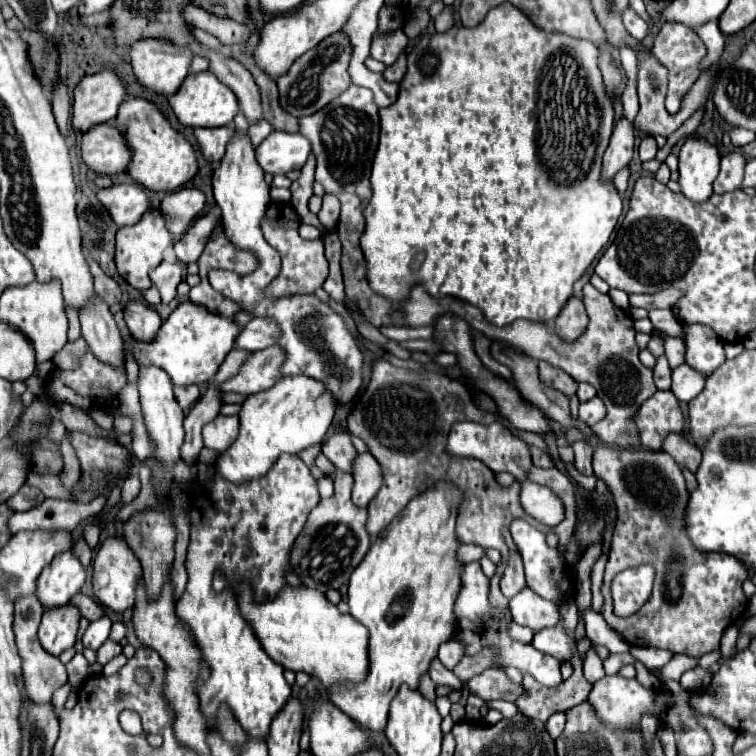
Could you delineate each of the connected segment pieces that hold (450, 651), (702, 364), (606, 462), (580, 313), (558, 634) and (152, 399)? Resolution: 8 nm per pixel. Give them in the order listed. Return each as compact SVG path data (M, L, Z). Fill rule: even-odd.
M446 641L440 645L438 651L438 659L448 667L454 669L458 665L458 661L464 657L464 645L460 645L460 641Z
M682 325L684 345L686 345L686 363L704 375L712 375L716 367L720 367L724 357L724 343L708 329L708 325Z
M598 445L596 451L594 451L594 475L604 481L608 485L608 489L612 491L614 495L614 505L616 505L616 529L614 529L614 535L612 535L612 545L610 545L610 553L608 553L608 563L606 563L606 571L604 571L604 581L602 581L602 595L604 595L604 605L602 605L602 617L604 621L624 637L624 641L628 641L628 645L632 647L656 647L656 649L668 649L672 653L684 653L684 655L690 655L694 659L700 659L702 655L706 653L712 653L720 647L720 637L722 633L726 631L726 627L730 627L732 623L736 623L744 611L746 611L746 597L744 597L744 591L742 591L742 583L748 579L748 569L746 565L738 559L738 557L732 557L728 553L700 553L692 541L688 541L688 535L684 533L684 505L688 505L688 489L686 489L686 481L684 481L684 475L682 475L682 469L680 465L664 451L632 451L632 449L614 449L614 447L608 447L608 445ZM636 563L650 563L656 571L656 577L654 577L654 591L650 595L650 599L642 605L642 609L638 613L634 613L632 617L628 619L622 619L622 617L616 617L614 611L612 611L612 597L610 597L610 581L616 573L624 571L626 567L636 567Z
M572 297L568 305L560 311L560 317L554 321L554 333L566 341L578 339L588 325L588 315L580 297Z
M562 623L558 627L544 629L544 631L536 633L534 639L532 639L532 645L538 651L556 657L558 661L568 661L570 655L572 655L572 641L568 639Z
M140 365L140 375L138 375L138 389L140 389L140 403L142 403L142 413L148 425L150 437L156 441L156 453L152 453L154 459L164 461L168 467L172 467L174 461L180 459L180 447L184 441L184 413L180 411L180 405L174 401L174 385L170 377L162 369L156 369L156 365Z

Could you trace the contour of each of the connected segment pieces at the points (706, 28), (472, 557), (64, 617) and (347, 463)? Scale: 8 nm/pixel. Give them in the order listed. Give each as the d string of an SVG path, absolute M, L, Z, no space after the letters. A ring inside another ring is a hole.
M708 21L700 27L692 27L700 37L704 45L706 45L707 54L700 62L700 70L704 71L715 61L718 61L722 57L722 51L724 51L725 36L720 31L718 21Z
M460 545L458 549L458 557L462 563L472 563L472 561L480 561L484 557L484 549L480 545Z
M72 603L44 611L38 631L42 647L58 657L64 649L74 645L78 623L80 623L80 609L76 609L76 605Z
M340 431L334 433L328 441L322 443L322 453L338 467L344 471L352 471L352 461L356 457L356 449L350 443L350 433L348 431Z

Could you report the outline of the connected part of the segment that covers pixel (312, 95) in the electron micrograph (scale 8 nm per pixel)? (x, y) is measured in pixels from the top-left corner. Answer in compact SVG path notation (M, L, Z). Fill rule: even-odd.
M334 33L320 41L314 49L306 51L300 59L294 61L290 71L278 79L278 101L280 107L284 107L286 113L292 117L306 117L316 113L318 109L326 107L334 97L344 93L350 85L350 75L348 75L348 61L350 61L350 43L344 33Z

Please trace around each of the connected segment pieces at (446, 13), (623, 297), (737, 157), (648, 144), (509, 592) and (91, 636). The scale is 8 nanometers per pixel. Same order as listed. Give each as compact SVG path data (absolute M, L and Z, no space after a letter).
M444 7L444 11L434 19L434 23L436 23L436 31L444 31L444 29L450 29L452 25L454 25L454 11L452 11L452 7Z
M610 289L608 295L616 307L620 309L627 309L630 306L629 296L624 291L618 289Z
M732 151L722 157L720 163L720 175L714 181L714 193L726 193L740 189L740 181L744 179L744 165L746 157L740 151Z
M644 137L644 139L642 139L642 143L640 143L640 147L638 147L640 159L642 159L642 161L650 161L650 159L654 159L654 157L656 157L656 151L658 151L656 141L654 141L652 137Z
M510 551L510 559L508 559L508 567L506 573L500 581L502 593L506 599L512 599L516 593L520 593L520 589L526 587L526 579L524 579L524 567L522 567L522 557L516 551Z
M102 617L102 619L98 619L98 621L92 621L90 627L86 629L84 637L82 637L84 647L90 647L90 649L96 651L96 649L108 639L108 635L110 635L110 625L112 625L110 617Z

